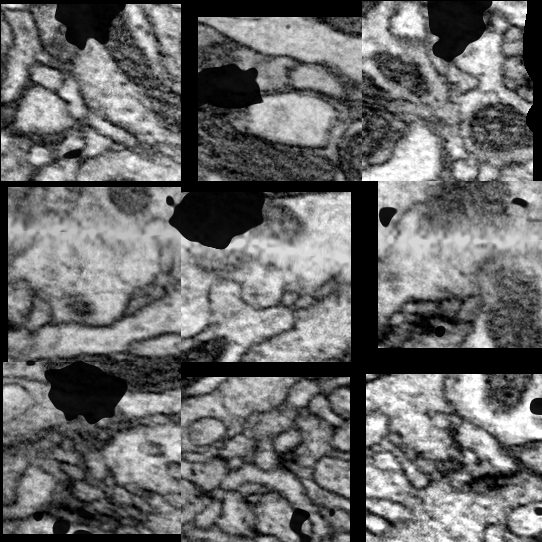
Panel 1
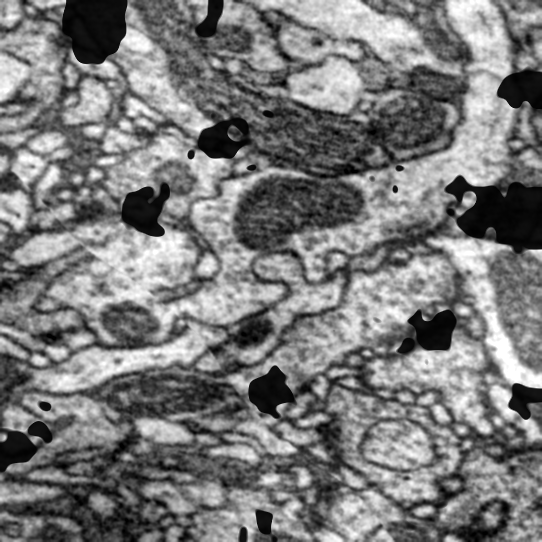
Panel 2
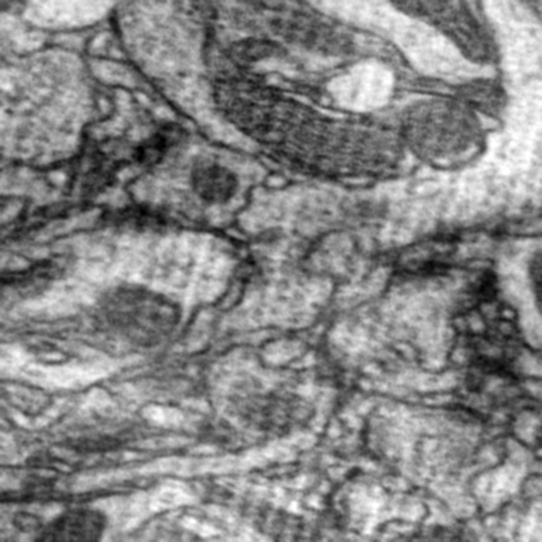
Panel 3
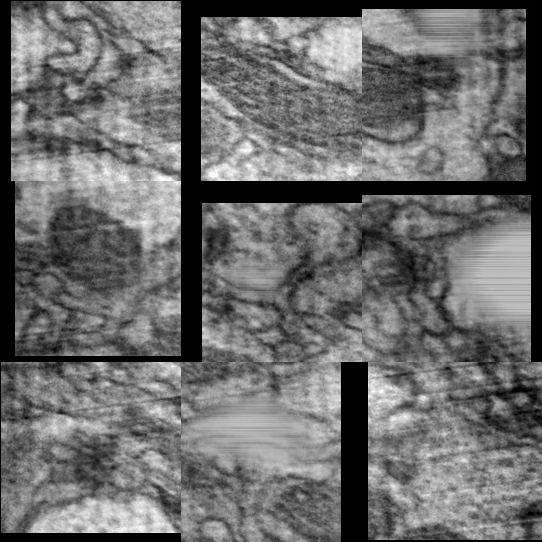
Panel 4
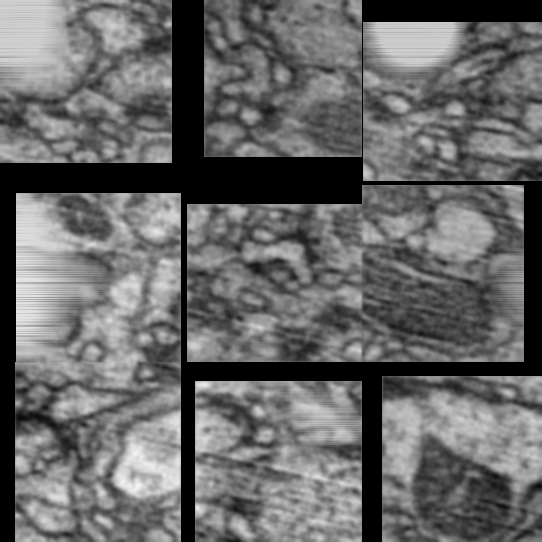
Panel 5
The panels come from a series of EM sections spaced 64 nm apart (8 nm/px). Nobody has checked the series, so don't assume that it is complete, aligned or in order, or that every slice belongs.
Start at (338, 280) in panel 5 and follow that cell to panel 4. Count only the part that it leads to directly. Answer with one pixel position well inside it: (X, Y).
(121, 377)

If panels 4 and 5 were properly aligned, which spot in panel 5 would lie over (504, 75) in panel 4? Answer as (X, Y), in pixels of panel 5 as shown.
(154, 264)

